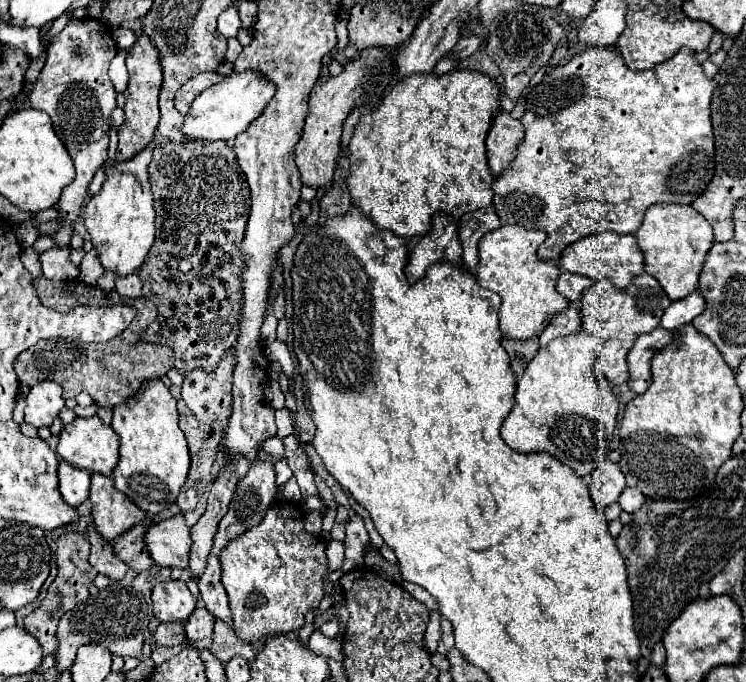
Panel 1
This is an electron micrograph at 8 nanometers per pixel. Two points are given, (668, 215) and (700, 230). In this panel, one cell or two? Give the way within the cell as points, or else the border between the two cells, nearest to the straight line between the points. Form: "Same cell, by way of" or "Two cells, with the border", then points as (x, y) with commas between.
Same cell, by way of (682, 227)

